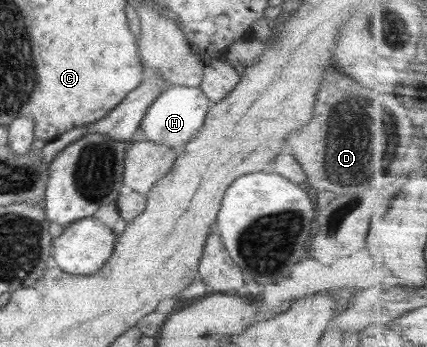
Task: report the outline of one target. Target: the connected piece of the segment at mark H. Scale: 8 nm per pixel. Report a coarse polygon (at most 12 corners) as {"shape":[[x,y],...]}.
{"shape":[[166,86],[147,109],[144,140],[182,148],[212,102],[199,87]]}

